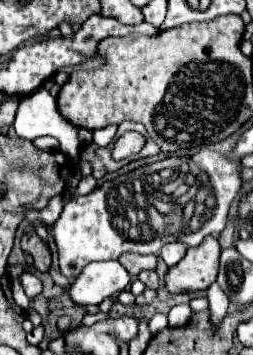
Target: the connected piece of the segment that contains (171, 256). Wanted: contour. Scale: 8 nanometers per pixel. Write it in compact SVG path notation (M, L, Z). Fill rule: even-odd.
M174 241L174 243L166 243L164 247L162 247L162 251L160 251L160 257L166 261L166 265L168 267L172 267L172 265L176 265L184 255L186 255L186 245L184 243L180 243L180 241Z

